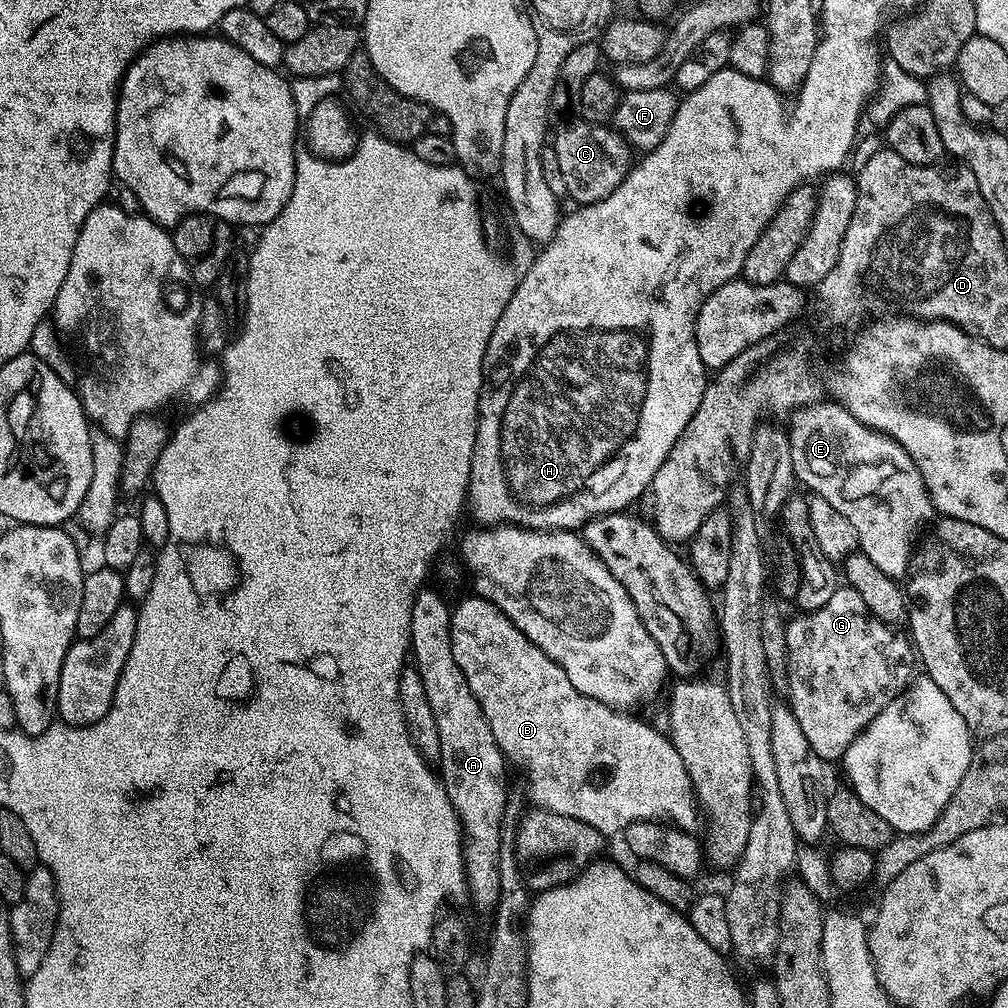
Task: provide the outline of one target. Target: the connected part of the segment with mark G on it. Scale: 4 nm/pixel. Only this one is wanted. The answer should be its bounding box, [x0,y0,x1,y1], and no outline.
[786,586,914,762]

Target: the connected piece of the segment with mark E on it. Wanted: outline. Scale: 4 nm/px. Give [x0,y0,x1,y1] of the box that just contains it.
[787,403,934,577]

